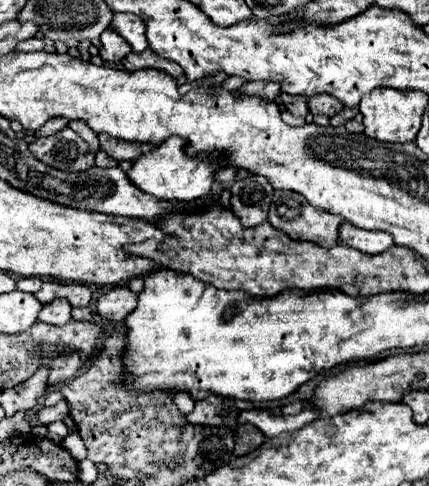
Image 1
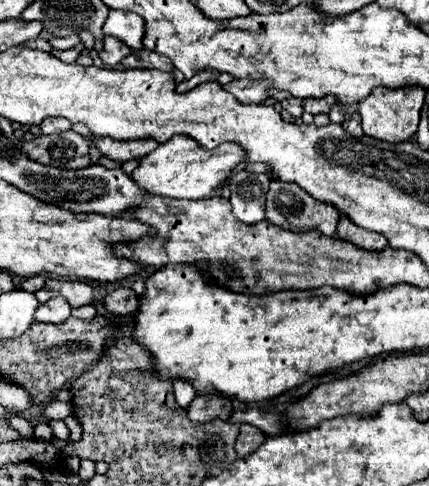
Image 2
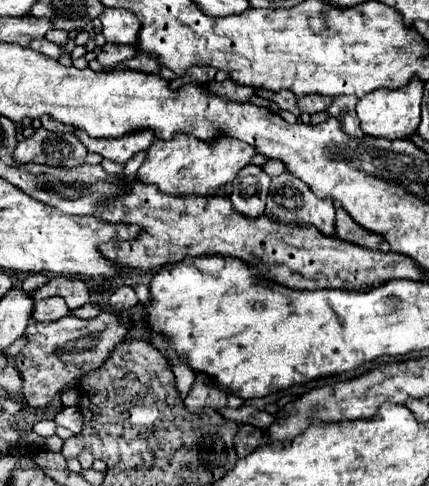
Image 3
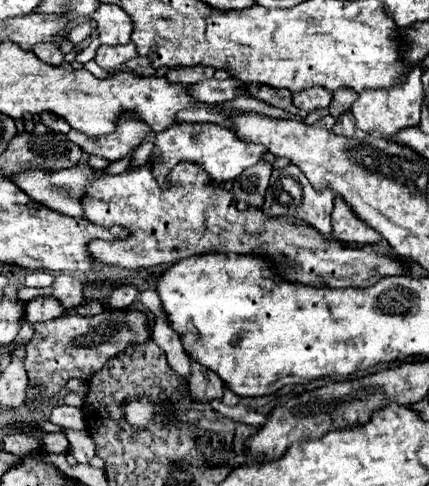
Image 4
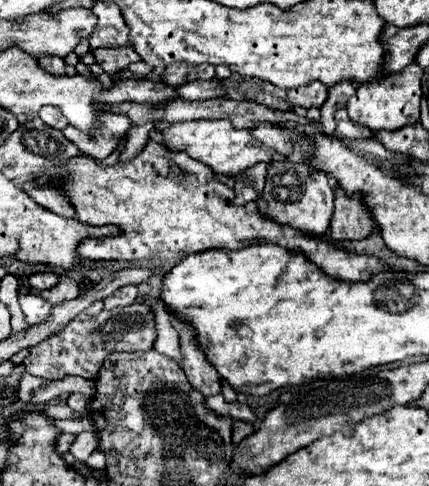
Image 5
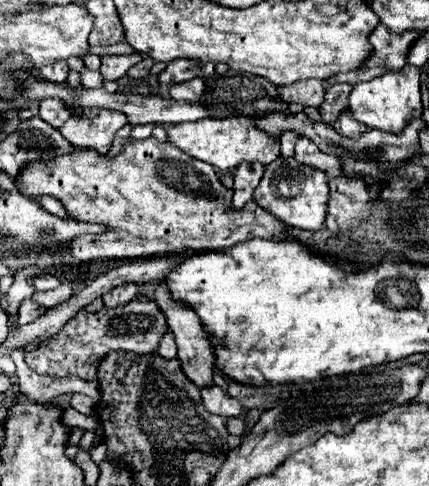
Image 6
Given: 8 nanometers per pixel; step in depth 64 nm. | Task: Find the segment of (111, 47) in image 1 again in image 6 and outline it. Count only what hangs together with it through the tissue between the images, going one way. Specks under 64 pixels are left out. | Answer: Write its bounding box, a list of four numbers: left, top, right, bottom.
[100,54,142,80]

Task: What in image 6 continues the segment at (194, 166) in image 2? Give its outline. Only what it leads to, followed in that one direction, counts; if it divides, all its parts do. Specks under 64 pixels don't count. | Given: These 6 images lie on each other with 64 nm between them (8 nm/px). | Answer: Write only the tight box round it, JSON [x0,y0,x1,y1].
[166,116,280,172]

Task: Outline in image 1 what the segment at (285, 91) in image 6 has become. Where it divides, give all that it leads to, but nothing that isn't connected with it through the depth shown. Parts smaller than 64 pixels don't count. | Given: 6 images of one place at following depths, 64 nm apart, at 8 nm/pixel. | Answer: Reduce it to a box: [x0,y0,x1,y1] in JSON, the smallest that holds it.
[308,94,344,118]

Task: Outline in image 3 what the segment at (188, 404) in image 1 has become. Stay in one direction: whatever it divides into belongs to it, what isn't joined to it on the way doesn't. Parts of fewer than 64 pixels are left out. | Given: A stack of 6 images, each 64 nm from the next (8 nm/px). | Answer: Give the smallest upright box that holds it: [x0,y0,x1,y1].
[172,364,196,400]

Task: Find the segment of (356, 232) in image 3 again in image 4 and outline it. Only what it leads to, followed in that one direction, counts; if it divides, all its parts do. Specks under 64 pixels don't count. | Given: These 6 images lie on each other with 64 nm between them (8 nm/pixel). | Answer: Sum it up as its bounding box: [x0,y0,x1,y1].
[332,198,382,244]

